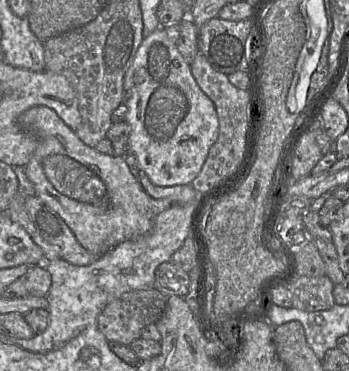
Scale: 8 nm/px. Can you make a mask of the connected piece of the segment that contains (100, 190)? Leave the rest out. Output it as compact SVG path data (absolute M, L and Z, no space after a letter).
M31 107L17 123L38 140L34 155L24 166L36 196L60 216L81 246L96 258L122 242L148 234L155 217L172 206L169 199L149 196L123 157L104 155L84 144L52 109Z

